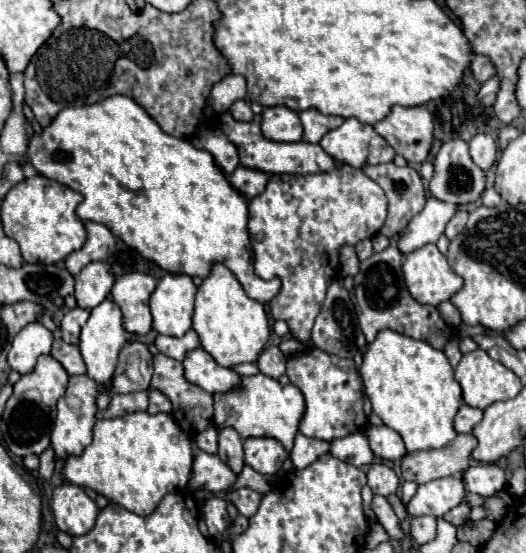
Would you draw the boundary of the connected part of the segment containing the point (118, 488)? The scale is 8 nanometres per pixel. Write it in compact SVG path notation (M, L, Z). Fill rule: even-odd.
M130 413L116 419L100 419L94 439L78 457L68 457L62 477L80 487L94 489L108 501L136 515L150 515L166 493L182 491L192 469L192 441L168 413Z

